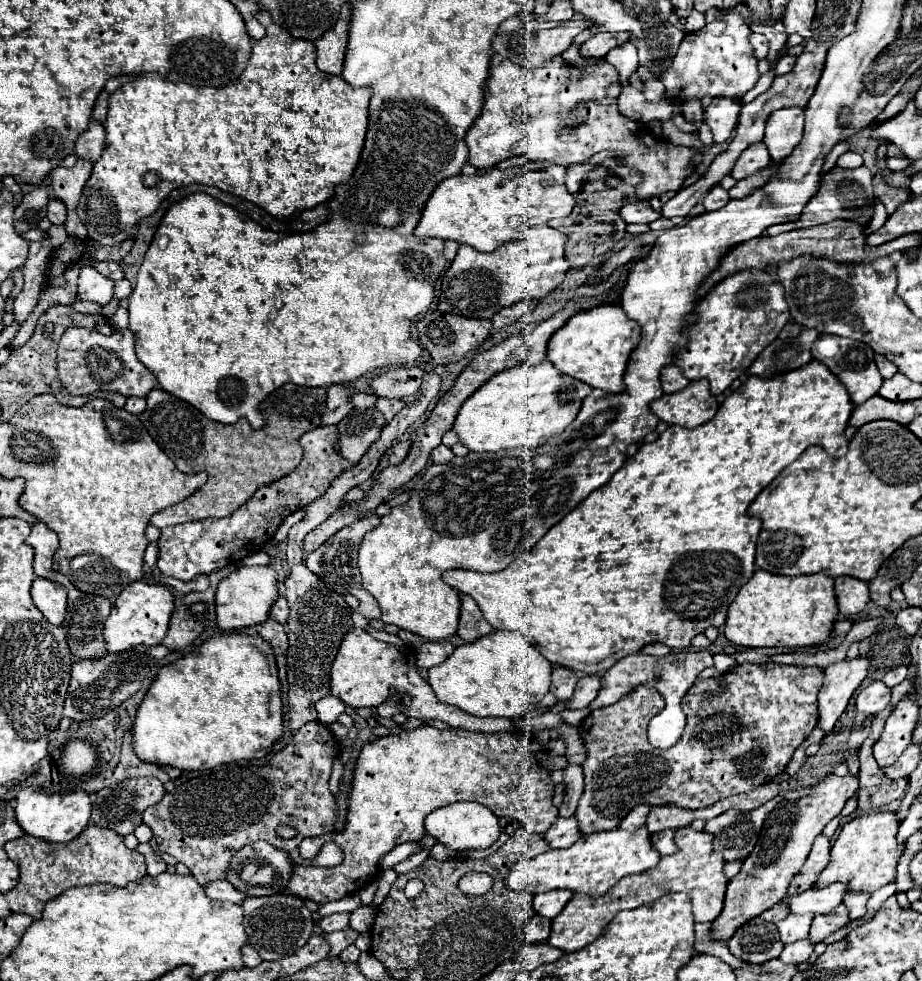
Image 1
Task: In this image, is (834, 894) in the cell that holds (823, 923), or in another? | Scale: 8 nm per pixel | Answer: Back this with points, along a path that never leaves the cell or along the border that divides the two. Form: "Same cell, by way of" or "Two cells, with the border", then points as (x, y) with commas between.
Two cells, with the border (813, 915), (829, 914), (832, 910), (835, 910), (838, 906), (840, 906), (840, 904), (843, 903)

